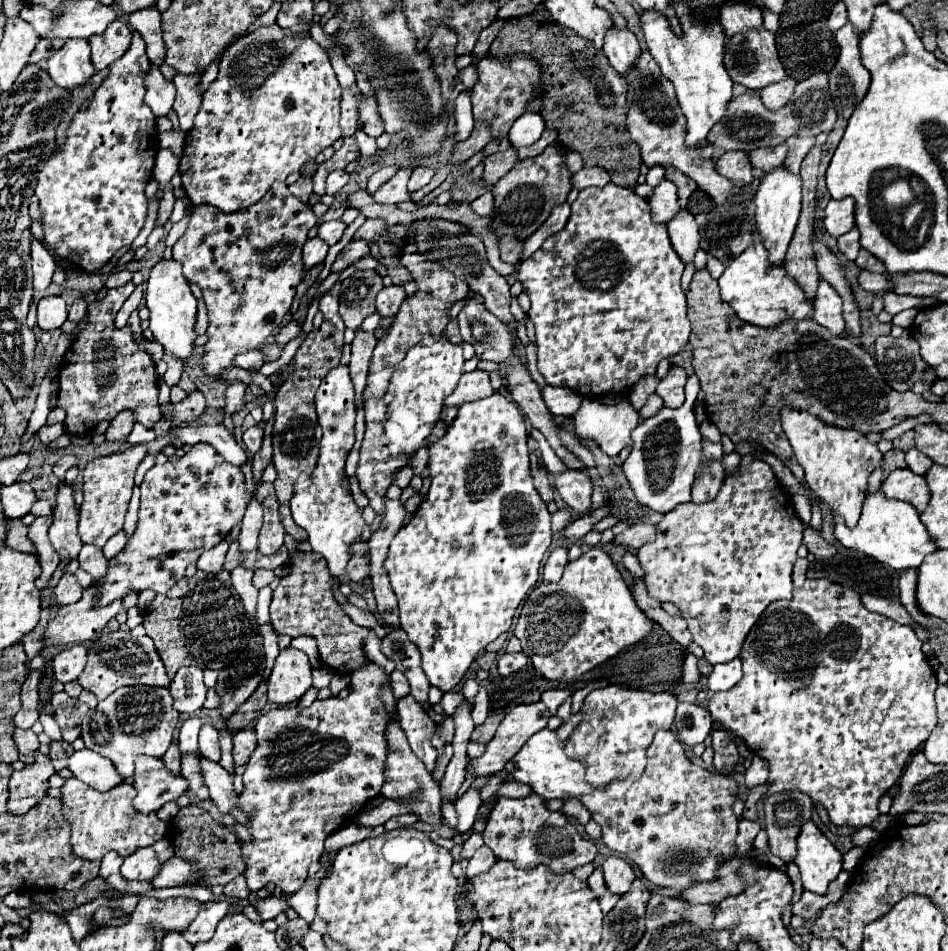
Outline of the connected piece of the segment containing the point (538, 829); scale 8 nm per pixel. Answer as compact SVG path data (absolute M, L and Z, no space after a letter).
M535 792L525 798L499 798L487 816L483 840L497 858L511 860L519 868L545 864L553 872L571 872L591 862L597 854L595 844L583 838L561 810L549 812L547 800Z

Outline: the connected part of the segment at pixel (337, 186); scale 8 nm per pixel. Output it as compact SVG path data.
M337 170L337 172L331 172L327 176L327 194L337 194L347 182L349 182L351 174L345 172L345 170Z

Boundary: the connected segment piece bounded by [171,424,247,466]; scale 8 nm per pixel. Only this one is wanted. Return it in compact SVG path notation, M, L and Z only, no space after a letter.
M217 424L217 426L197 426L197 428L183 426L183 428L175 428L171 432L173 432L175 438L181 438L189 446L199 444L199 442L211 444L233 466L243 466L247 462L245 450L237 444L237 440L229 434L229 430L223 424Z

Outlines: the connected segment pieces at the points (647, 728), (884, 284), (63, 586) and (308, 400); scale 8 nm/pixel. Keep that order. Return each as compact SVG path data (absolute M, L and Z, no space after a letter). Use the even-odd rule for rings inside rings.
M607 686L593 690L583 704L583 720L567 740L567 754L587 764L587 782L605 786L617 778L639 776L647 764L647 748L659 728L669 730L675 718L677 698L669 692L627 690Z
M859 270L859 284L869 292L887 292L891 288L885 274L871 274L869 270Z
M65 574L65 576L59 580L57 588L55 588L55 598L59 600L61 606L79 602L81 594L83 594L83 586L77 582L77 578L75 578L73 574Z
M339 282L325 294L319 302L319 310L323 312L325 320L319 328L315 328L307 340L297 350L293 364L295 372L283 382L283 386L275 392L275 430L273 430L273 466L277 470L275 490L279 504L289 504L293 496L293 482L299 474L311 472L317 462L319 442L321 442L321 426L315 414L315 392L319 382L327 376L331 366L339 366L341 352L343 352L343 320L339 316ZM305 416L305 418L299 418Z

